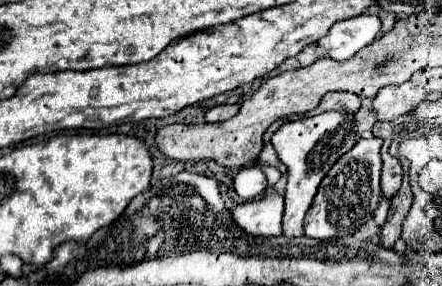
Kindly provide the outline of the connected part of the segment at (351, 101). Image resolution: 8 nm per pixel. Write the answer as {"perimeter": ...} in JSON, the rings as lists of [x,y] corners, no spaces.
{"perimeter":[[[327,93],[319,107],[311,111],[311,115],[325,113],[325,111],[345,111],[345,113],[355,113],[361,107],[361,97],[353,93]]]}

